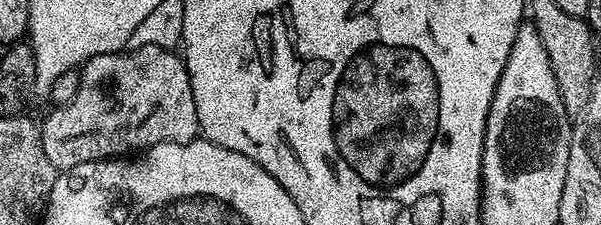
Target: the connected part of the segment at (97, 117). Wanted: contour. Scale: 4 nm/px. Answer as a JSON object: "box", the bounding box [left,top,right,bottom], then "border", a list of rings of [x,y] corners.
{"box":[39,46,199,171],"border":[[[141,46],[119,53],[95,55],[80,66],[75,99],[50,110],[39,128],[43,151],[47,151],[47,159],[51,159],[58,171],[79,167],[79,163],[121,159],[153,145],[196,141],[199,137],[195,95],[191,91],[185,62],[174,50],[159,46]]]}

